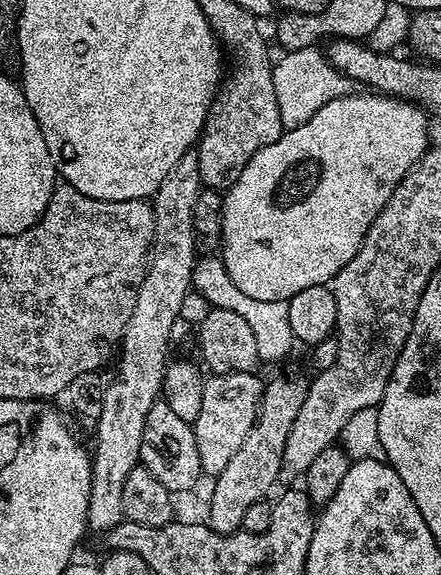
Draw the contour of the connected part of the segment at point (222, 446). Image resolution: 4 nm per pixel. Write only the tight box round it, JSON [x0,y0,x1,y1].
[192,373,263,477]

